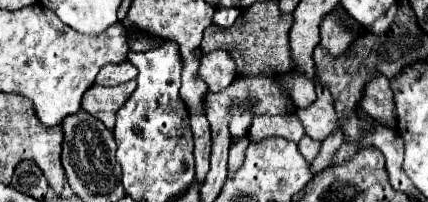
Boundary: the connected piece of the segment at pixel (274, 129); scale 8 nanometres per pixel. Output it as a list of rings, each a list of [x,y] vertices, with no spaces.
[[[282,114],[282,116],[256,116],[252,120],[252,126],[250,126],[250,132],[248,132],[248,138],[252,142],[262,142],[264,138],[270,138],[270,136],[282,136],[286,140],[292,140],[292,142],[300,142],[300,138],[304,136],[304,128],[298,120],[296,114]]]

